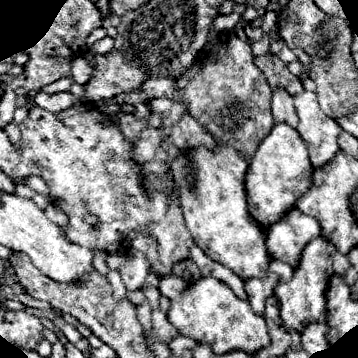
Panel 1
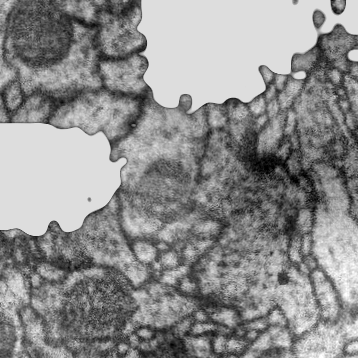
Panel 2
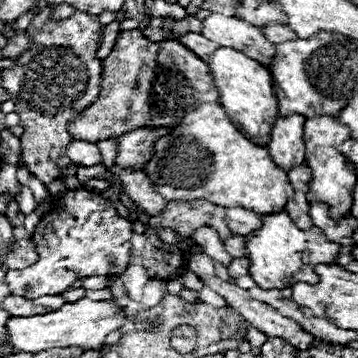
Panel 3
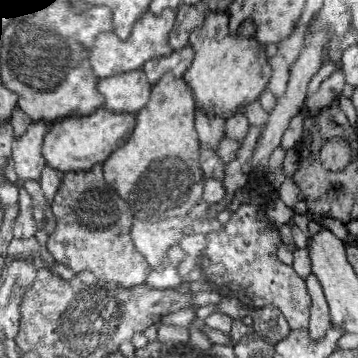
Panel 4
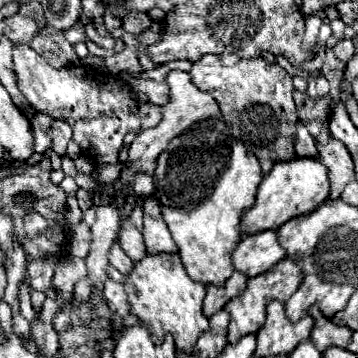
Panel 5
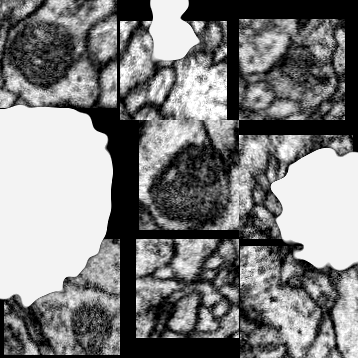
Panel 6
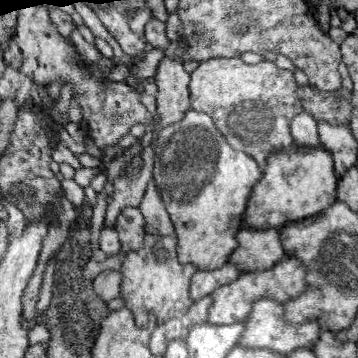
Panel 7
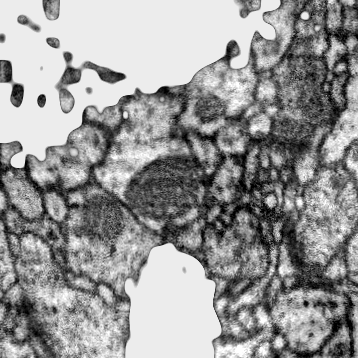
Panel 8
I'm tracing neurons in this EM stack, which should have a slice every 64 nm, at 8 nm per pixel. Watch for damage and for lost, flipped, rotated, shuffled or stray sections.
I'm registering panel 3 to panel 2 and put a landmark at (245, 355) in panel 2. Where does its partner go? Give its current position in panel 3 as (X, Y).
(1, 224)

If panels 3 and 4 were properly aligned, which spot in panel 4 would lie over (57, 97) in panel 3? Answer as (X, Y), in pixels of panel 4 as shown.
(108, 302)

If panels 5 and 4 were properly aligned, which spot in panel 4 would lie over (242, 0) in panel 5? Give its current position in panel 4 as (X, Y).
(78, 342)

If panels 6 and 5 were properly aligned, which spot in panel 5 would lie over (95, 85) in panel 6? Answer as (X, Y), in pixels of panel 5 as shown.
(286, 238)

